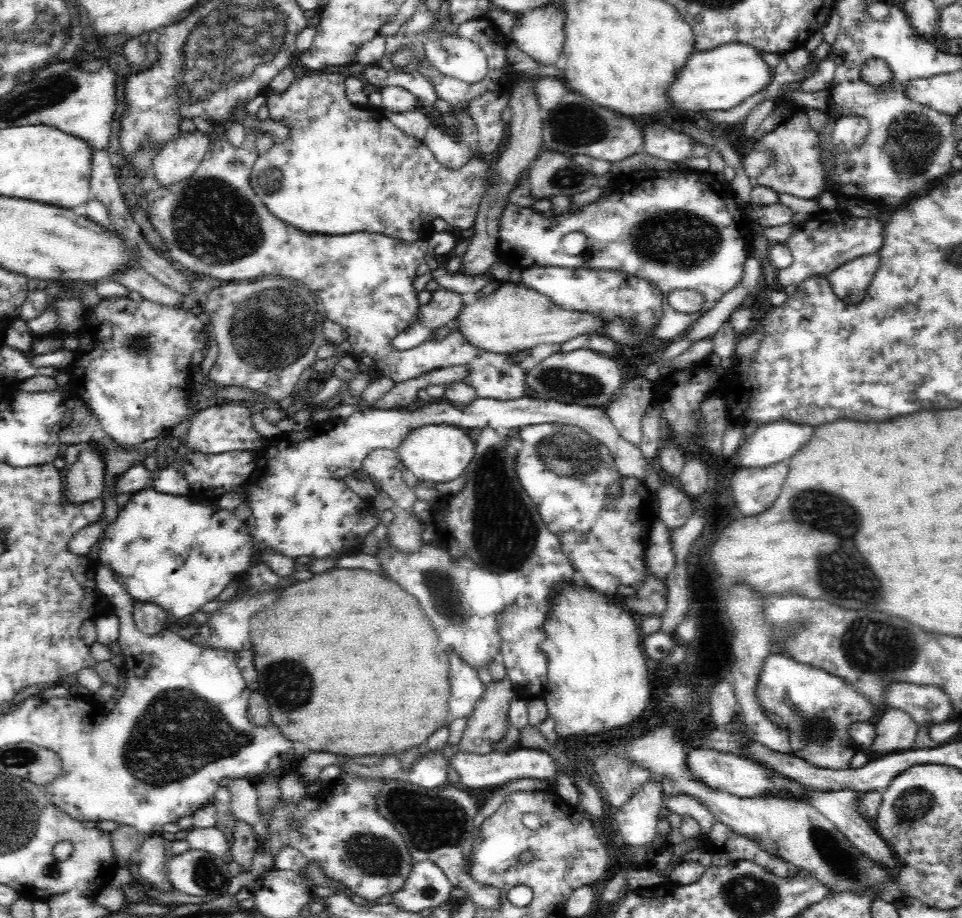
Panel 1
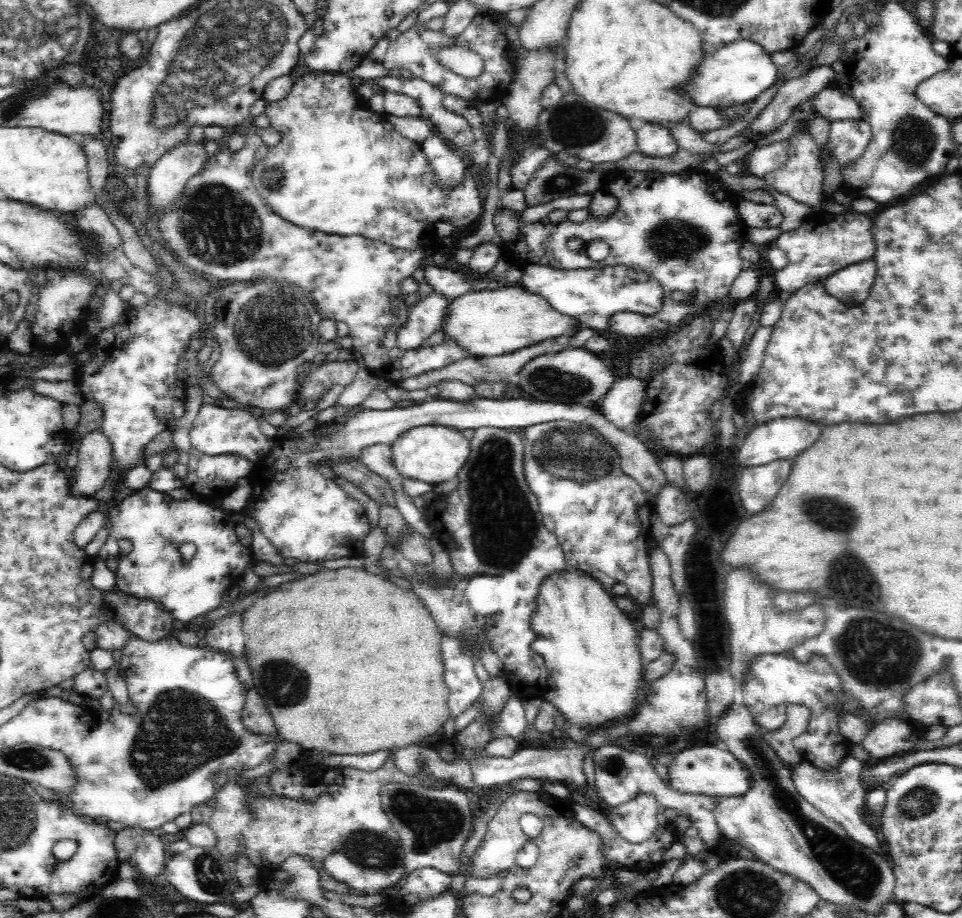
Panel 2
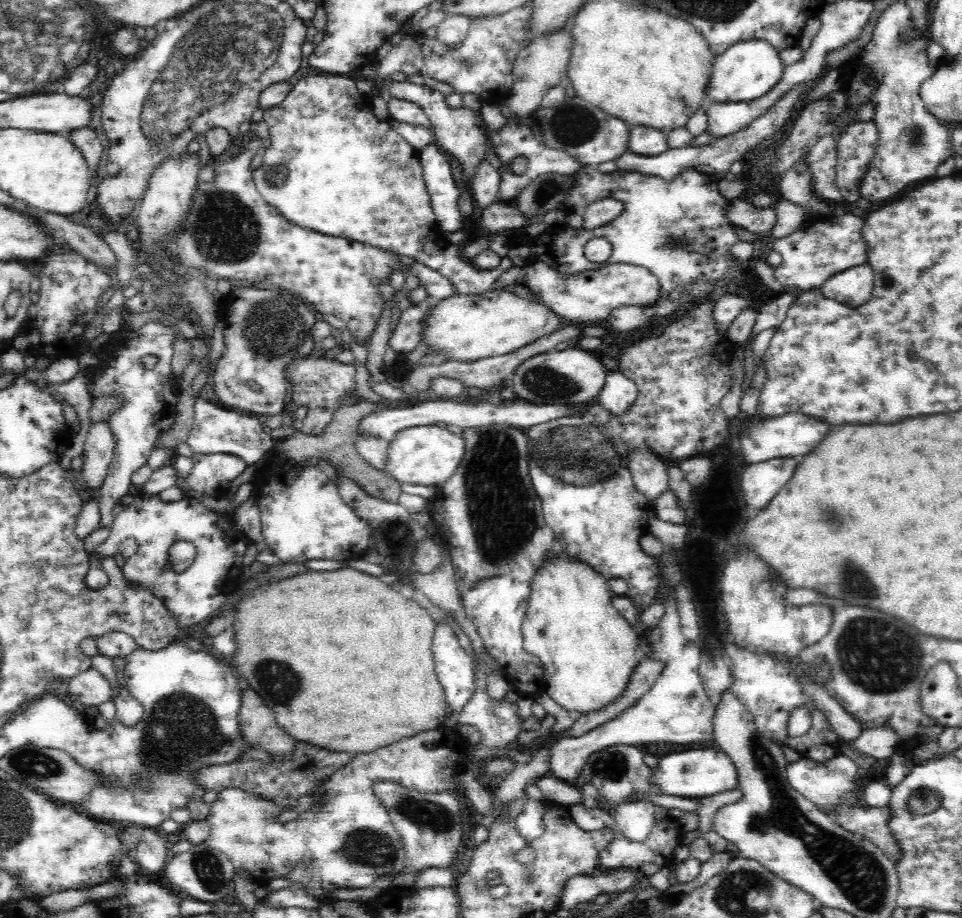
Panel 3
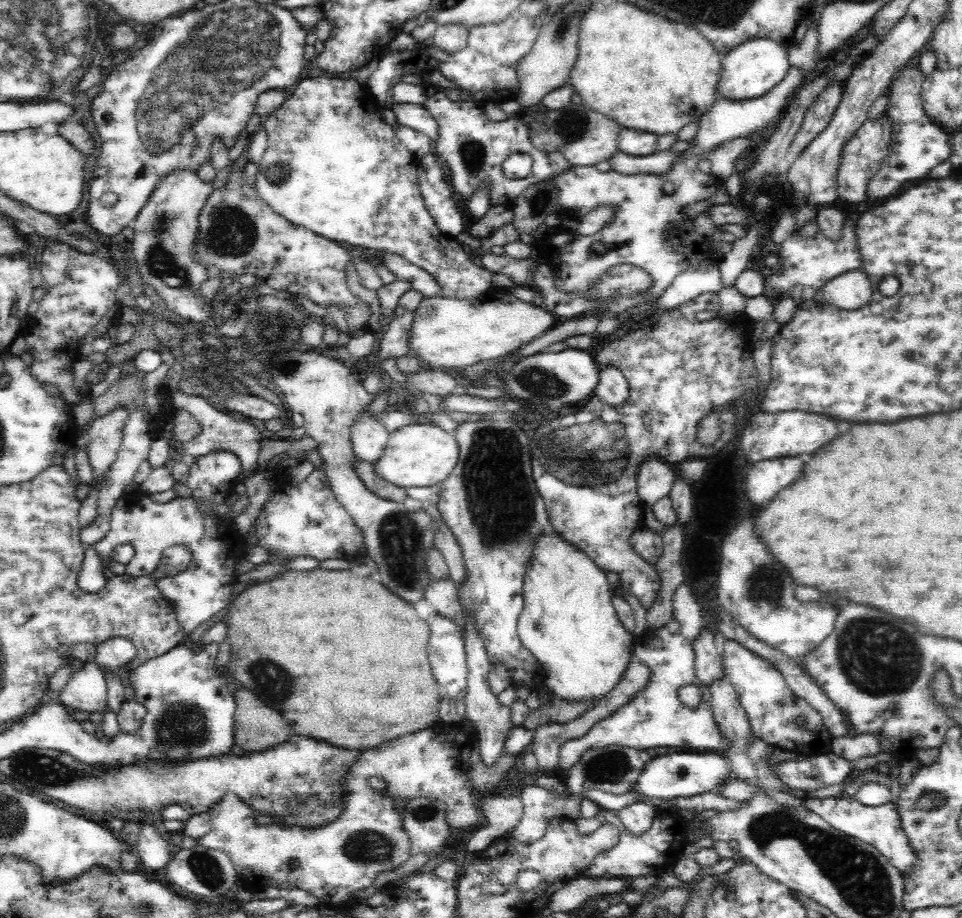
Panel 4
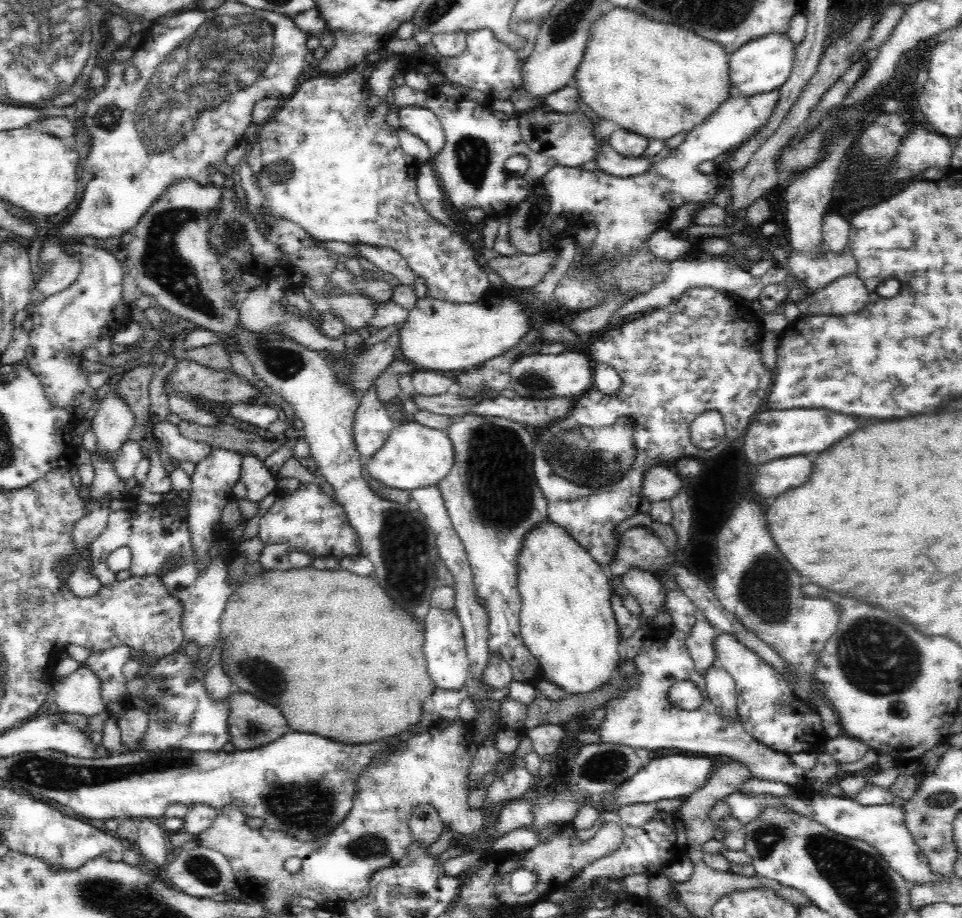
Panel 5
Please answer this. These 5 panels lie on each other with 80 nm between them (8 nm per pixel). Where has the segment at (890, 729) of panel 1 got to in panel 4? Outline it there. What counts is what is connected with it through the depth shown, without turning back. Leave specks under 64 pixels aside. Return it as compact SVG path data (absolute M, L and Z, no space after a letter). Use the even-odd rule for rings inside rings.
M853 734L832 738L829 751L838 757L842 757L850 762L867 756L875 756L880 752L880 745L876 735Z

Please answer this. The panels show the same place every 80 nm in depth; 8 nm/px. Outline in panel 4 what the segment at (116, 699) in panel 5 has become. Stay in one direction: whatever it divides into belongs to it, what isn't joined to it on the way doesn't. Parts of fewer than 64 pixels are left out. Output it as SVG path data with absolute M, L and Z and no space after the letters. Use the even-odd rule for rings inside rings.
M114 637L97 646L94 663L102 669L104 674L110 671L118 677L117 672L134 656L136 656L136 647L131 637Z

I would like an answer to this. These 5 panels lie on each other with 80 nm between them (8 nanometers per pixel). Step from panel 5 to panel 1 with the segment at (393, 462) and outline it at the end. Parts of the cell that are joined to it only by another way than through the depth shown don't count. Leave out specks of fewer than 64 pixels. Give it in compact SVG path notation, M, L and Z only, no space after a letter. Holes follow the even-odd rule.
M427 425L412 430L405 440L394 450L400 466L408 470L420 482L428 484L450 482L465 472L466 466L475 454L475 442L467 431L454 426Z

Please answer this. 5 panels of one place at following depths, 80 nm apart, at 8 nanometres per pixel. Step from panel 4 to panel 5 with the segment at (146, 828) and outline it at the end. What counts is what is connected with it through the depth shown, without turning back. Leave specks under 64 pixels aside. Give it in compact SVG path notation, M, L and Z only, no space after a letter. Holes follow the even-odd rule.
M137 820L136 842L136 848L150 864L158 867L166 862L166 838L161 820Z

